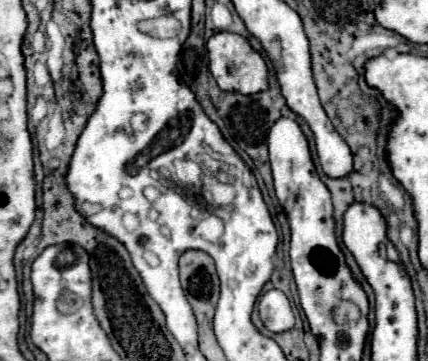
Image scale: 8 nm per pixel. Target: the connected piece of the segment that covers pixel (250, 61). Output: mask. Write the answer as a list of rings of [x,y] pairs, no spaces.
[[[216,32],[208,42],[206,42],[208,58],[210,58],[210,72],[224,92],[238,92],[244,96],[252,96],[258,92],[266,92],[268,86],[268,66],[260,52],[256,52],[250,42],[236,34],[236,32]]]

